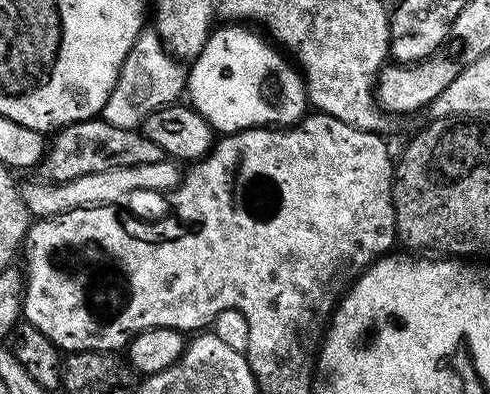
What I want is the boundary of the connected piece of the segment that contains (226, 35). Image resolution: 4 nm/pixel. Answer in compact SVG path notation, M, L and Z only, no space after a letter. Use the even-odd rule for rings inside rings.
M218 26L210 34L205 42L205 48L197 54L188 68L188 102L217 133L245 131L249 127L288 127L301 122L307 114L305 81L301 77L300 70L283 54L282 48L274 45L260 30L252 26L221 26L225 27Z

